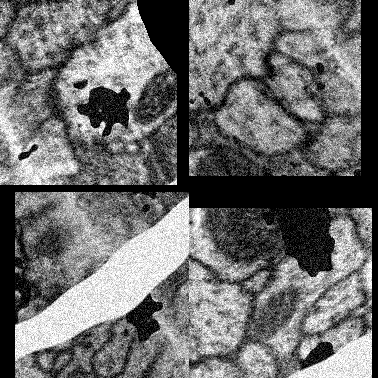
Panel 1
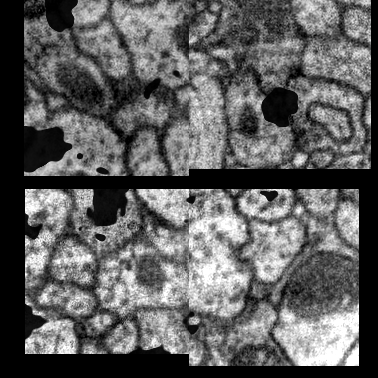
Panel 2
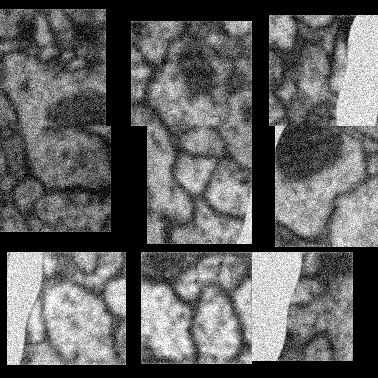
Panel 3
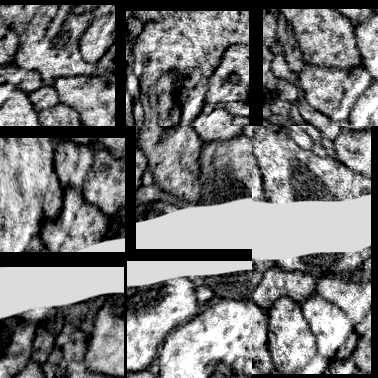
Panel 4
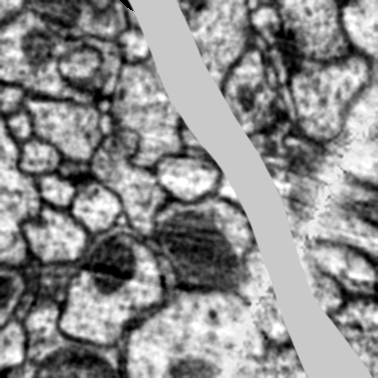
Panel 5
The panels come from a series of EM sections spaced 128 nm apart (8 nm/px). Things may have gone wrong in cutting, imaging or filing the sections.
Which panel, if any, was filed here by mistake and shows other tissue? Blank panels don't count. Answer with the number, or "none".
none

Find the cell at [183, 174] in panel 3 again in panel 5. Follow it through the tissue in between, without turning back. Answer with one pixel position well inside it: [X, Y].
[57, 190]

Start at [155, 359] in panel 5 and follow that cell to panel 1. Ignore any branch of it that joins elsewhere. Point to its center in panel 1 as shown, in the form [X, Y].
[202, 315]

